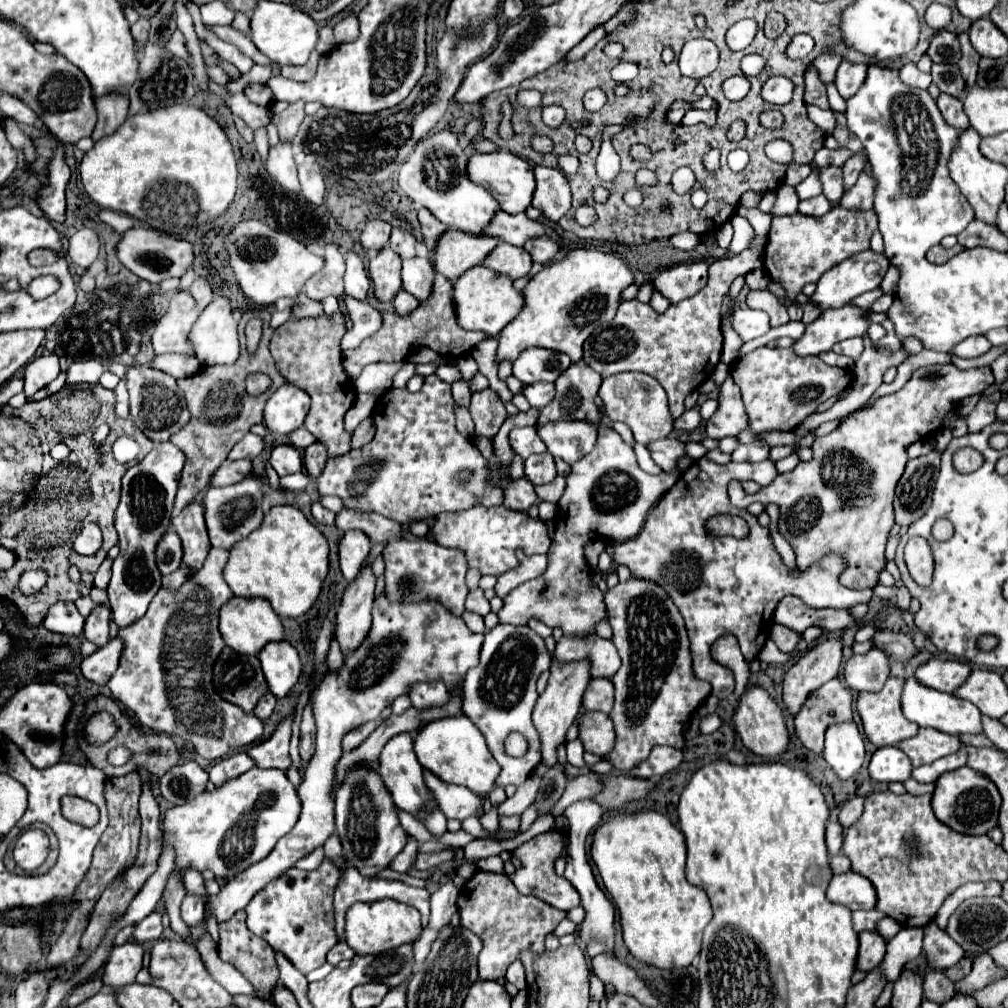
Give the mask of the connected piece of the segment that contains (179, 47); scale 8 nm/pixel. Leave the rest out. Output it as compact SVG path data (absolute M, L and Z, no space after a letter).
M176 31L174 35L172 35L172 39L168 41L168 49L176 55L176 57L182 57L182 59L186 59L188 63L190 63L190 53L188 53L188 49L186 49L186 43L182 43L182 33L180 31Z

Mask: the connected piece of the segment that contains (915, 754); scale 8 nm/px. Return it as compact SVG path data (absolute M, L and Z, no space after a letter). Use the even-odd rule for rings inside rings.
M920 729L916 737L904 739L898 747L910 757L914 767L934 763L940 757L952 755L962 747L958 737L948 737L948 733L938 733L936 729Z

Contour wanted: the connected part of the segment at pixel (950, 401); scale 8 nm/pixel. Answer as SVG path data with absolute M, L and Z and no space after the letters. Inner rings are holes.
M930 365L920 367L912 373L908 383L882 399L878 399L870 409L856 411L848 415L842 425L830 435L818 437L814 441L814 457L812 461L802 461L794 471L778 475L770 485L762 487L754 495L746 495L739 481L733 480L728 485L728 493L732 493L732 503L736 507L748 507L752 501L760 501L764 505L778 503L780 505L780 533L792 545L796 553L796 563L800 567L808 567L812 561L818 561L826 553L842 553L848 559L848 569L844 571L844 585L848 589L866 589L878 583L878 573L884 569L884 549L890 537L890 529L894 525L894 489L898 477L904 473L908 455L906 447L914 441L920 441L924 433L936 433L942 429L942 419L952 411L964 397L980 393L994 383L994 375L990 367L980 369L958 369L954 365ZM928 373L940 373L938 381L926 381Z

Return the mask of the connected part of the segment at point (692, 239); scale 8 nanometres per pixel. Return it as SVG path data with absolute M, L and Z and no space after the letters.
M684 231L684 233L678 233L678 235L672 237L672 245L678 247L678 249L684 249L684 251L694 249L698 243L700 243L698 235L696 233L690 233L690 231Z

